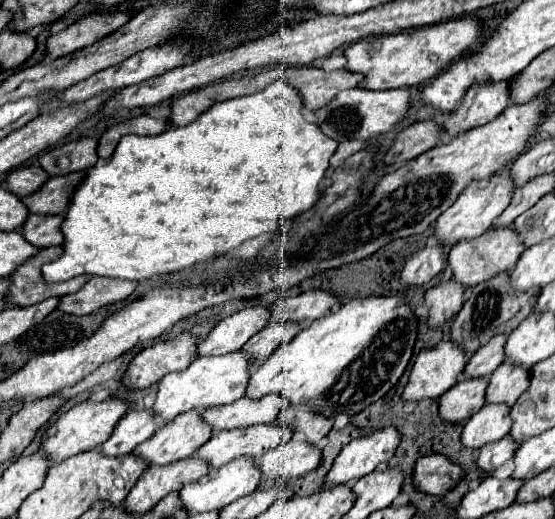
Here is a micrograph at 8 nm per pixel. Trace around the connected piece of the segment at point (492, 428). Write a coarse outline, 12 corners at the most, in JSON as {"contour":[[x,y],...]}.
{"contour":[[485,404],[461,434],[467,448],[497,442],[511,430],[507,404]]}

